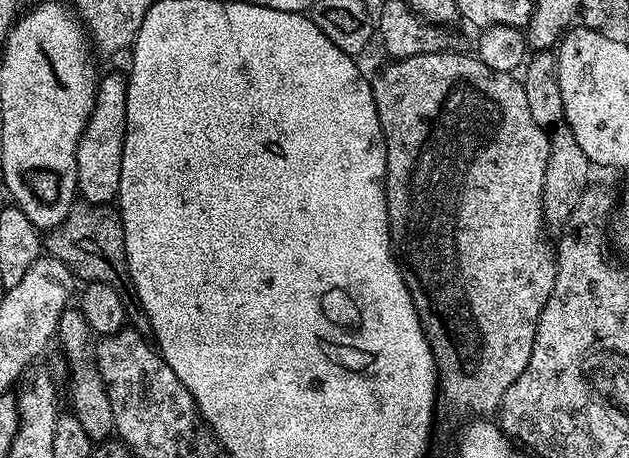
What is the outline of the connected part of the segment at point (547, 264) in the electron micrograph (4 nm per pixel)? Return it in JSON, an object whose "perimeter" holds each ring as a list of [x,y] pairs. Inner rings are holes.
{"perimeter":[[[422,54],[388,61],[387,67],[371,82],[373,100],[377,104],[377,114],[383,125],[385,148],[387,149],[387,211],[389,212],[389,232],[391,249],[402,269],[403,279],[411,293],[413,304],[433,352],[435,367],[439,373],[439,394],[441,402],[459,414],[467,416],[491,416],[503,405],[509,384],[525,372],[529,356],[533,356],[533,340],[537,336],[537,324],[549,292],[555,283],[556,255],[547,247],[547,242],[539,238],[539,229],[544,229],[542,200],[539,186],[545,188],[546,174],[535,174],[535,128],[537,121],[529,110],[529,103],[523,91],[523,83],[515,74],[493,72],[478,56],[467,54]]]}

